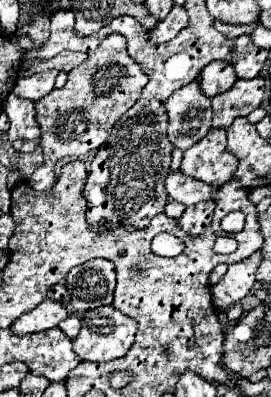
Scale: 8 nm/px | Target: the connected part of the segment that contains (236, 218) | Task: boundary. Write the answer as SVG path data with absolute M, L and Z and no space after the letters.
M244 211L232 212L221 221L221 227L227 233L240 232L245 224Z

